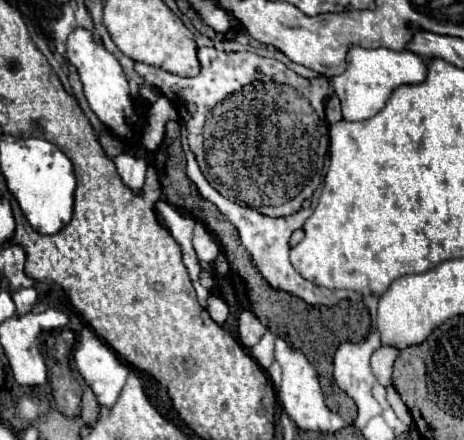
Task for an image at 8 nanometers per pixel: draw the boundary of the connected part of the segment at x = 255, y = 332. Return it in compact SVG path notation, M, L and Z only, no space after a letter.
M243 310L243 312L239 314L239 340L241 340L247 348L255 346L265 332L267 332L267 328L257 320L257 316L255 316L253 312Z

